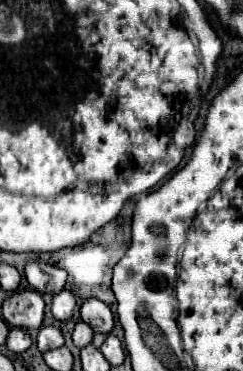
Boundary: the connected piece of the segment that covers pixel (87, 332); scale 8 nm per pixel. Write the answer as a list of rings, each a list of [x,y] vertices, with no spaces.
[[[79,321],[75,325],[75,331],[73,331],[73,343],[75,343],[75,347],[83,349],[83,347],[87,347],[91,343],[91,339],[93,339],[93,329],[87,323]]]

